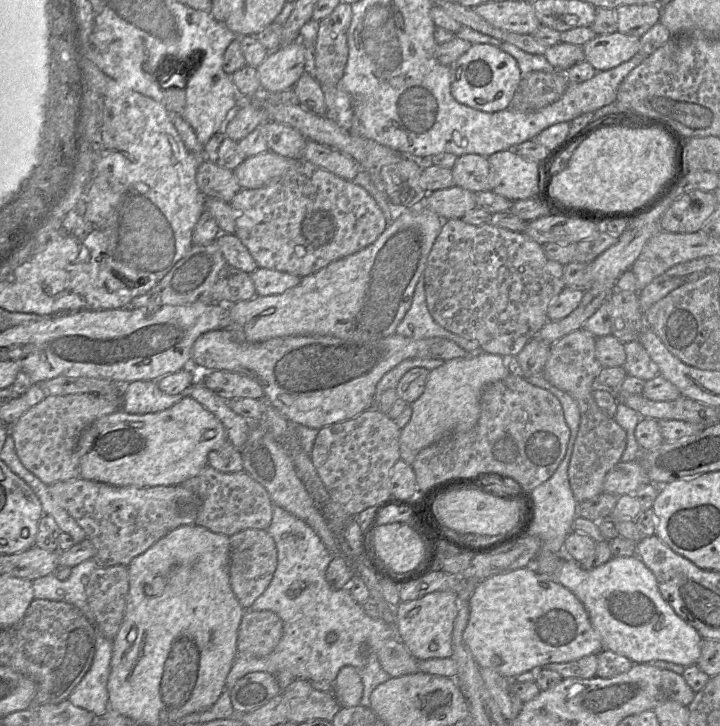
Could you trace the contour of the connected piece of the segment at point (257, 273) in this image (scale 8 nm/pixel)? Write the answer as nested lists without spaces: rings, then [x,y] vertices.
[[[258,267],[251,274],[256,295],[268,296],[282,294],[297,286],[302,278],[286,272]]]

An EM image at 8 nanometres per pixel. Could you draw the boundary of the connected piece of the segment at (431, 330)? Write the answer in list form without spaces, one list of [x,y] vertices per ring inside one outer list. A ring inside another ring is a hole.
[[[424,273],[416,284],[411,306],[397,326],[396,333],[413,339],[442,337],[453,341],[469,354],[482,352],[477,341],[467,340],[434,321],[426,303]]]

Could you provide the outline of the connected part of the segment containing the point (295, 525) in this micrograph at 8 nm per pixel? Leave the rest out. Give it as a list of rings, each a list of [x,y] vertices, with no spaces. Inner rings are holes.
[[[273,504],[272,519],[267,532],[277,547],[277,566],[268,587],[247,610],[270,610],[276,613],[283,622],[283,633],[274,650],[265,657],[257,658],[237,653],[225,680],[225,689],[230,690],[237,680],[250,672],[267,672],[275,676],[280,670],[289,670],[296,680],[326,680],[333,687],[339,670],[345,666],[353,666],[363,683],[362,697],[367,697],[374,683],[385,682],[391,678],[381,667],[378,651],[387,640],[396,636],[394,627],[382,618],[368,616],[362,605],[353,599],[347,587],[335,589],[328,583],[325,577],[326,569],[334,555],[306,522]],[[330,633],[337,637],[334,642],[327,640]]]

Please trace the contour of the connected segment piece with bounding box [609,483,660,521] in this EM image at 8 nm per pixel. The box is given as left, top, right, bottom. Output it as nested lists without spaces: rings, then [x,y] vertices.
[[[647,483],[635,491],[619,496],[609,518],[635,521],[641,513],[652,509],[659,490],[660,486]]]

